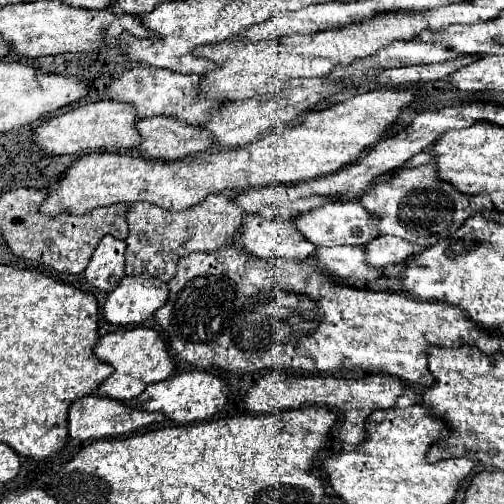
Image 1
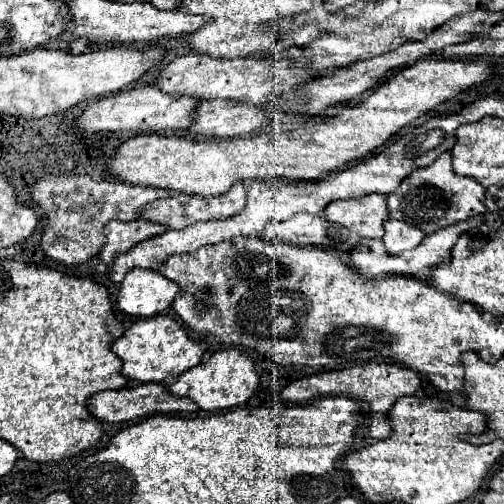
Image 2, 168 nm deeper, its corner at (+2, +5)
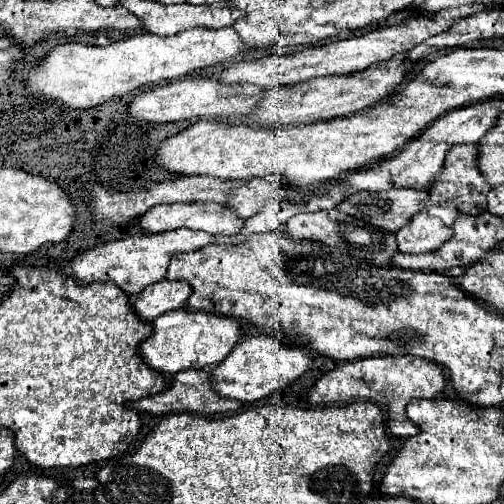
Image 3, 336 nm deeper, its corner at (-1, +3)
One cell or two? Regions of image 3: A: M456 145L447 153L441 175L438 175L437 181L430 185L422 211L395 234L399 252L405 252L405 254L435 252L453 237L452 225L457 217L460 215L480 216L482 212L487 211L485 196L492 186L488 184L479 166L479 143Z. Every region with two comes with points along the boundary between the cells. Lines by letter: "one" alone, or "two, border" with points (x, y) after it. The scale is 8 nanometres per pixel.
A: two, border (422, 211), (435, 215), (443, 223), (451, 227)

